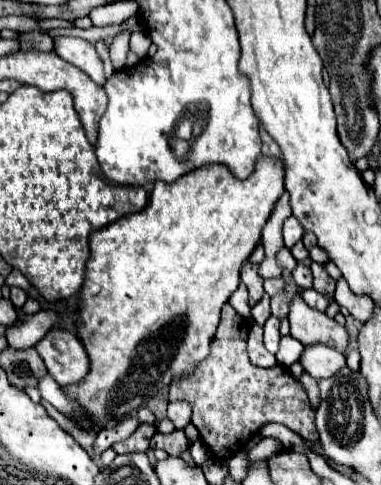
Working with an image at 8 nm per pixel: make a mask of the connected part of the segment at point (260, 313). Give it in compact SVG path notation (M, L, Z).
M263 294L263 298L253 306L253 320L263 326L269 316L271 316L271 310L269 310L269 294Z

